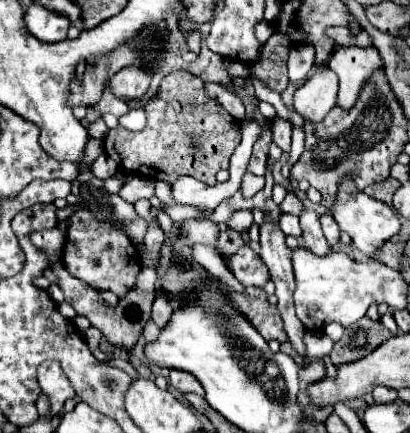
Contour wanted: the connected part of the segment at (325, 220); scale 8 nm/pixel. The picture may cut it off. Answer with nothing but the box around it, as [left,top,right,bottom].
[321,215,341,247]

